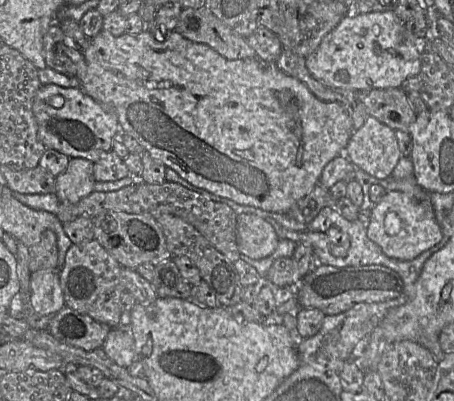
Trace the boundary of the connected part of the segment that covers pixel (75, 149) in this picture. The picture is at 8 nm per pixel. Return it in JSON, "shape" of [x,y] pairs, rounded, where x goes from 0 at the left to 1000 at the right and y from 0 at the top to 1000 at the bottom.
{"shape":[[[90,212],[73,252],[73,279],[84,337],[97,364],[154,394],[183,394],[211,406],[233,379],[249,372],[251,352],[267,329],[256,282],[176,217]]]}

